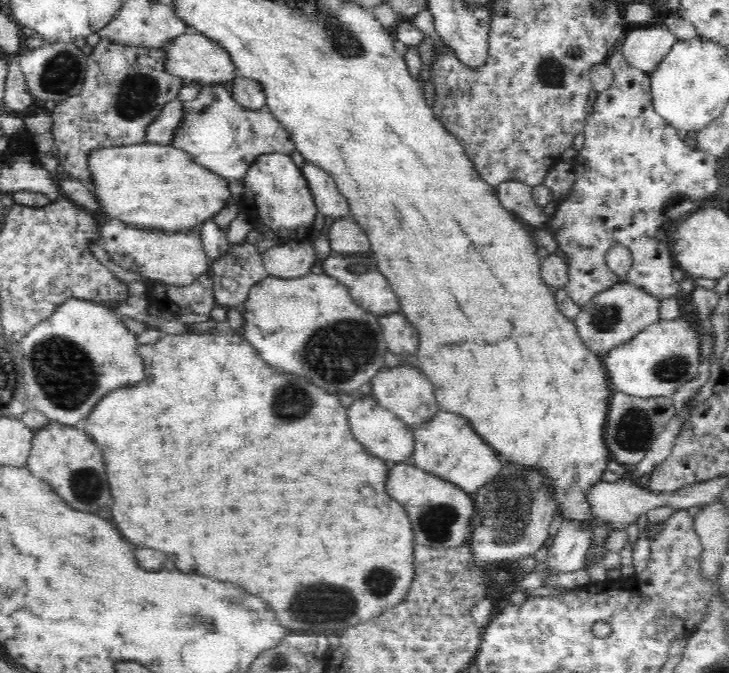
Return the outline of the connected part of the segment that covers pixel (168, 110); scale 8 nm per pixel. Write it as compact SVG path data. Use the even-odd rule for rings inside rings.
M178 99L167 102L158 118L147 128L146 141L152 144L171 145L174 132L183 118L183 103Z

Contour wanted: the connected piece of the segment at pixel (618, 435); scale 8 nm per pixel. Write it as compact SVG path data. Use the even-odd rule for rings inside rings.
M615 391L609 400L609 409L605 427L605 443L613 460L629 467L642 460L650 448L653 438L663 429L664 424L675 413L671 397L657 396L642 398Z

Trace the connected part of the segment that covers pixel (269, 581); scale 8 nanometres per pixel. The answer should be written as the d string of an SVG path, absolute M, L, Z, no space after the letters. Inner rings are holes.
M190 332L178 335L163 333L153 344L139 344L137 355L143 362L145 372L145 377L138 382L138 386L108 394L94 406L80 424L104 456L104 466L112 494L112 506L110 506L114 518L112 521L118 524L120 532L130 542L166 552L166 556L176 564L180 572L200 574L220 582L232 582L240 586L244 592L252 596L260 596L260 600L264 600L270 606L270 610L276 614L278 624L290 632L306 635L323 635L326 632L324 636L328 636L330 632L347 629L344 626L352 627L372 621L407 600L415 576L413 546L416 543L411 523L400 524L404 520L400 520L398 514L394 526L396 530L392 530L392 524L388 524L388 514L374 514L374 518L370 516L366 518L368 512L378 512L378 510L368 510L362 504L362 500L366 498L360 490L372 488L374 492L378 490L378 494L382 496L388 468L382 460L366 454L362 446L356 446L354 440L350 446L326 446L348 436L347 409L340 404L338 395L312 385L305 378L280 374L278 369L268 368L252 346L239 336L218 336L212 332L203 334ZM226 502L240 502L242 508L246 508L246 516L206 516L210 510L222 508L222 504ZM380 524L384 526L384 532L378 534L372 532L376 528L382 528Z

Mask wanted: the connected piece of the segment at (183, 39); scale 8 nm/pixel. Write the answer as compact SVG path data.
M184 33L172 39L170 48L165 50L165 66L168 74L183 79L187 86L222 85L240 77L230 53L202 33Z

